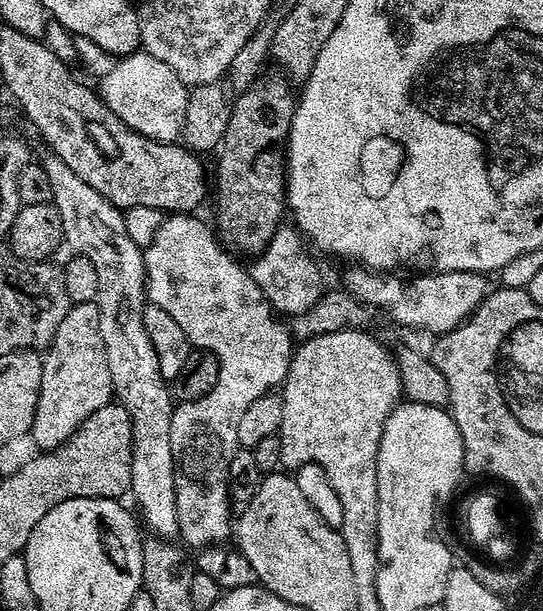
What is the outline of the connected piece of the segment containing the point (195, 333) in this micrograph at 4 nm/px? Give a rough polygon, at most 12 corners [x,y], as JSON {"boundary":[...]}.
{"boundary":[[189,213],[145,254],[148,304],[219,359],[171,419],[186,546],[231,537],[239,419],[295,338]]}

